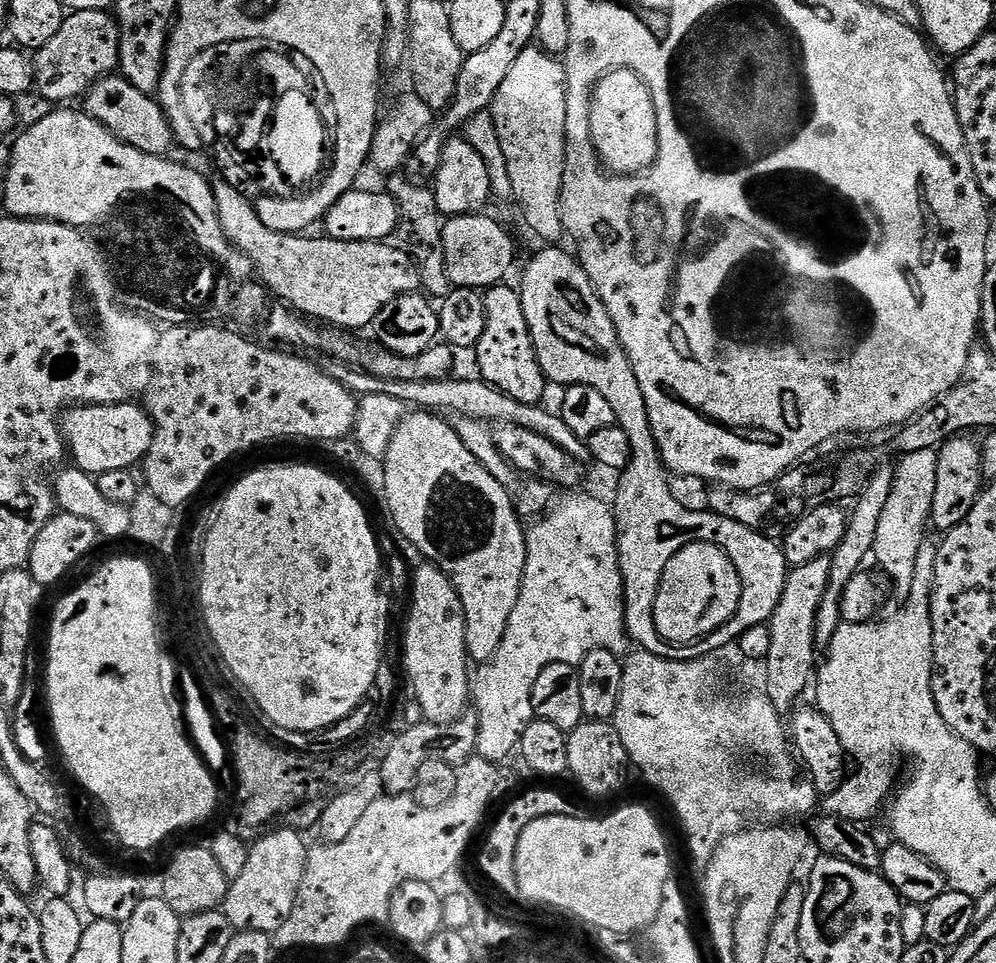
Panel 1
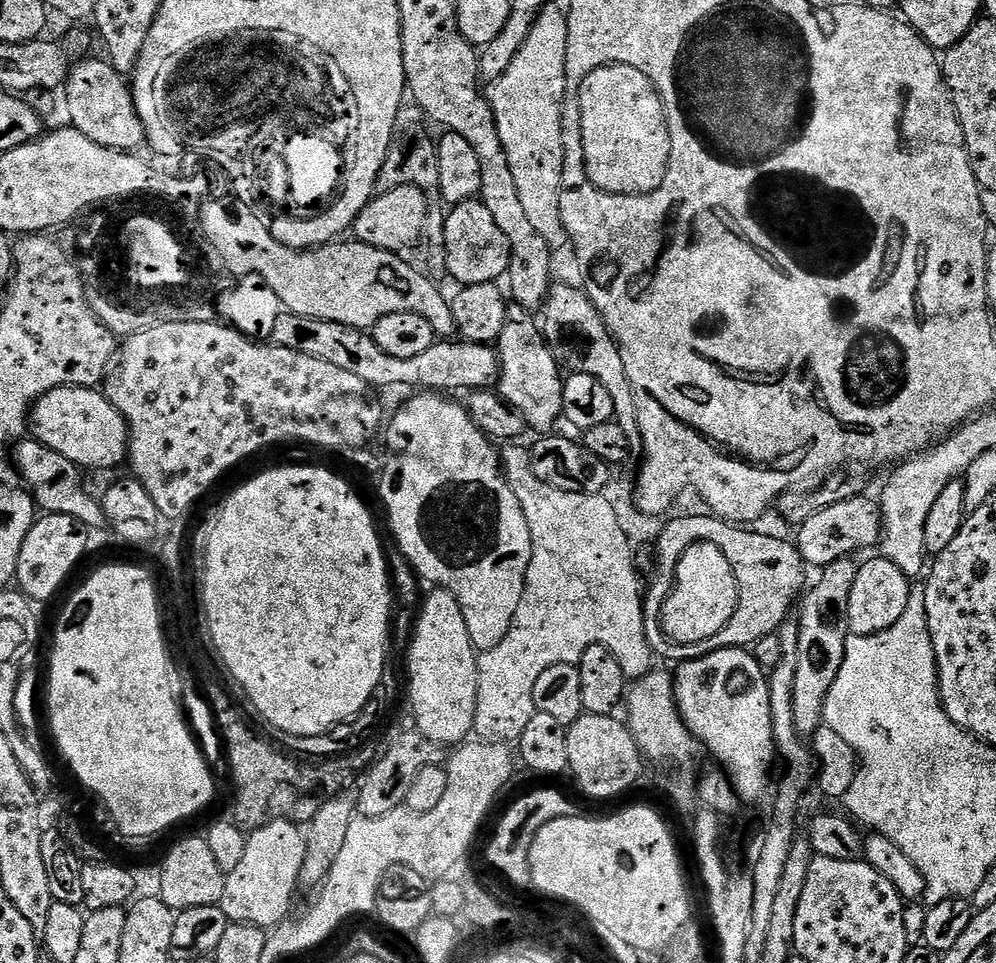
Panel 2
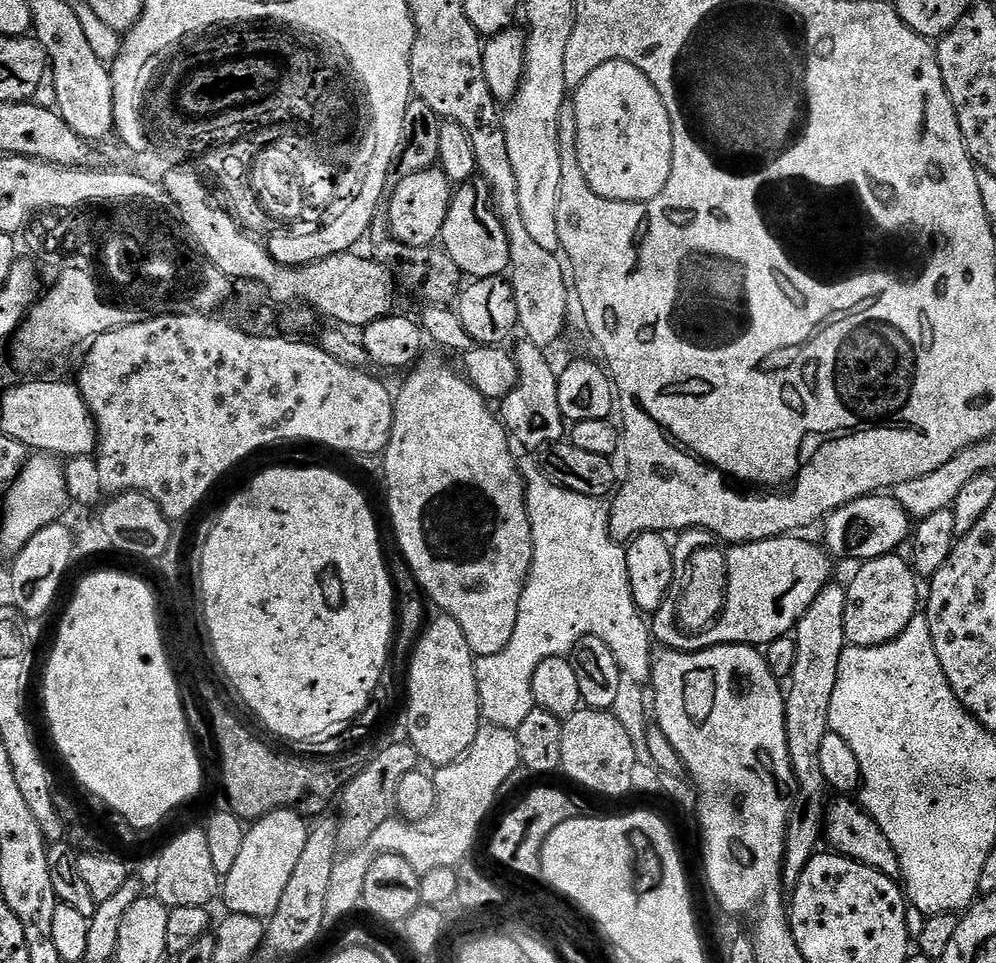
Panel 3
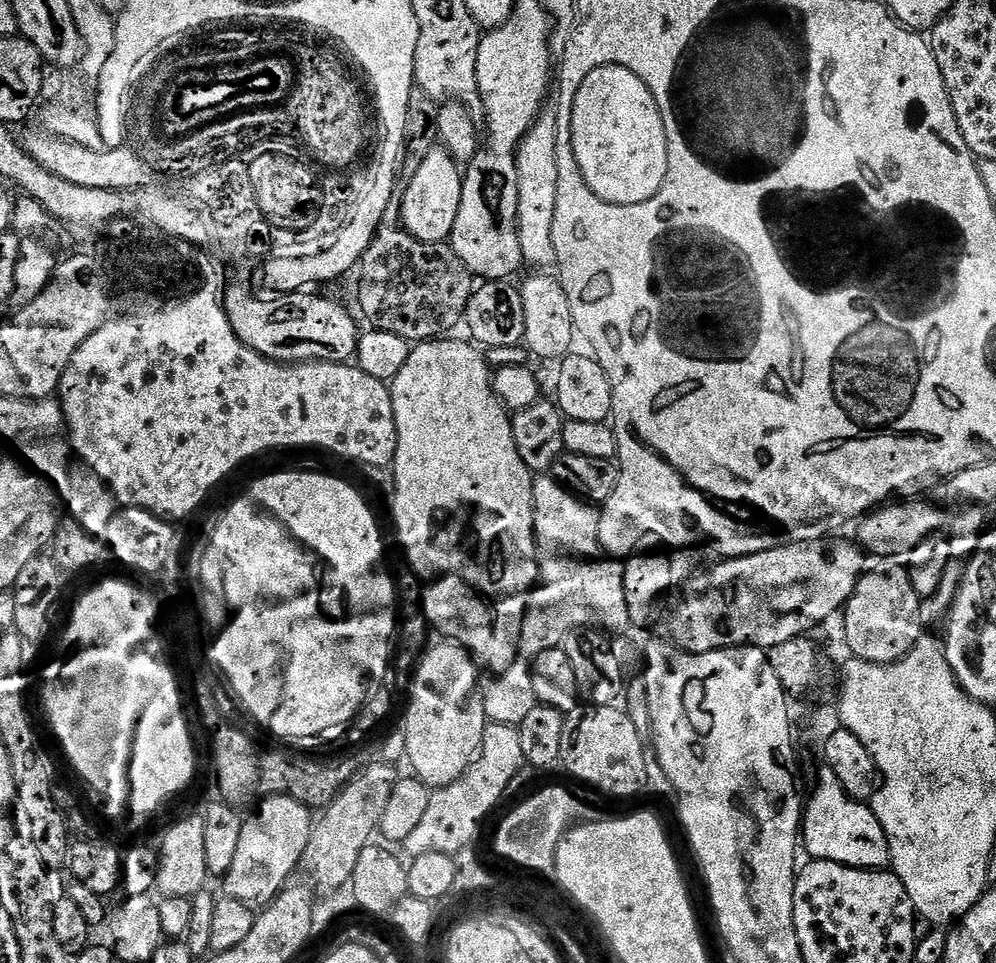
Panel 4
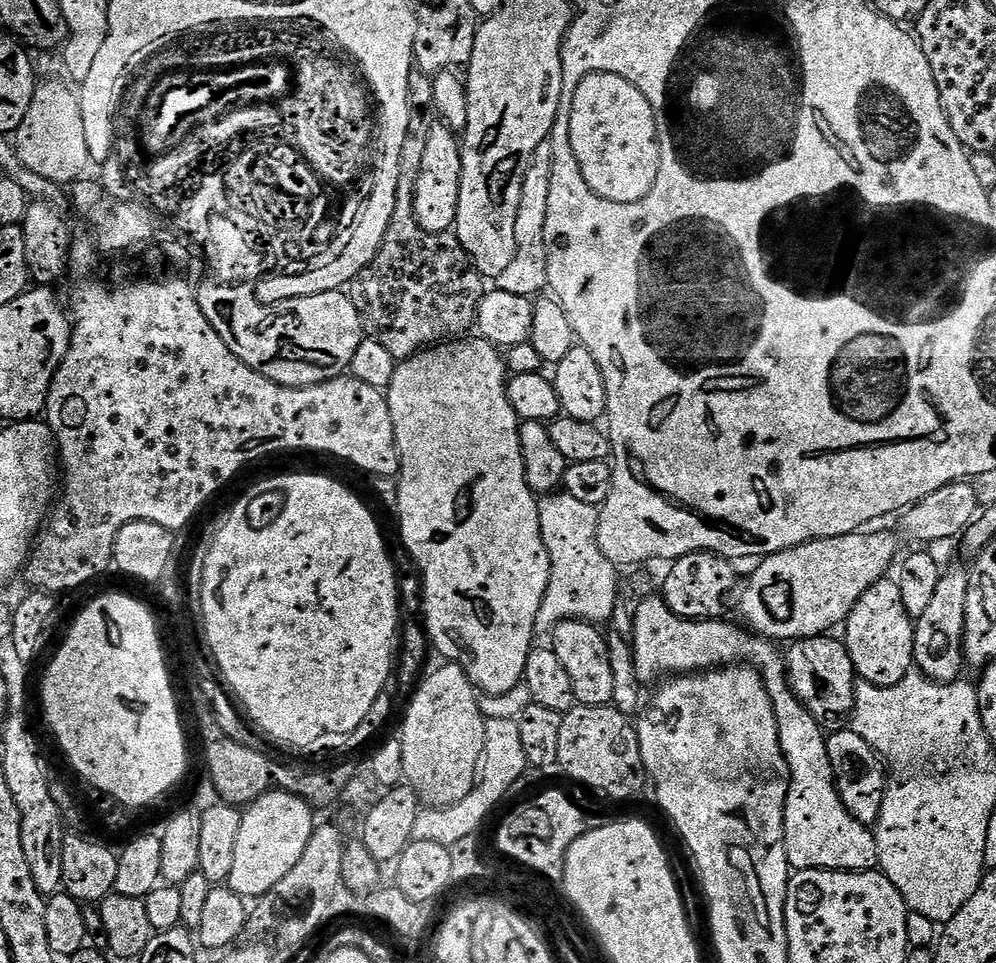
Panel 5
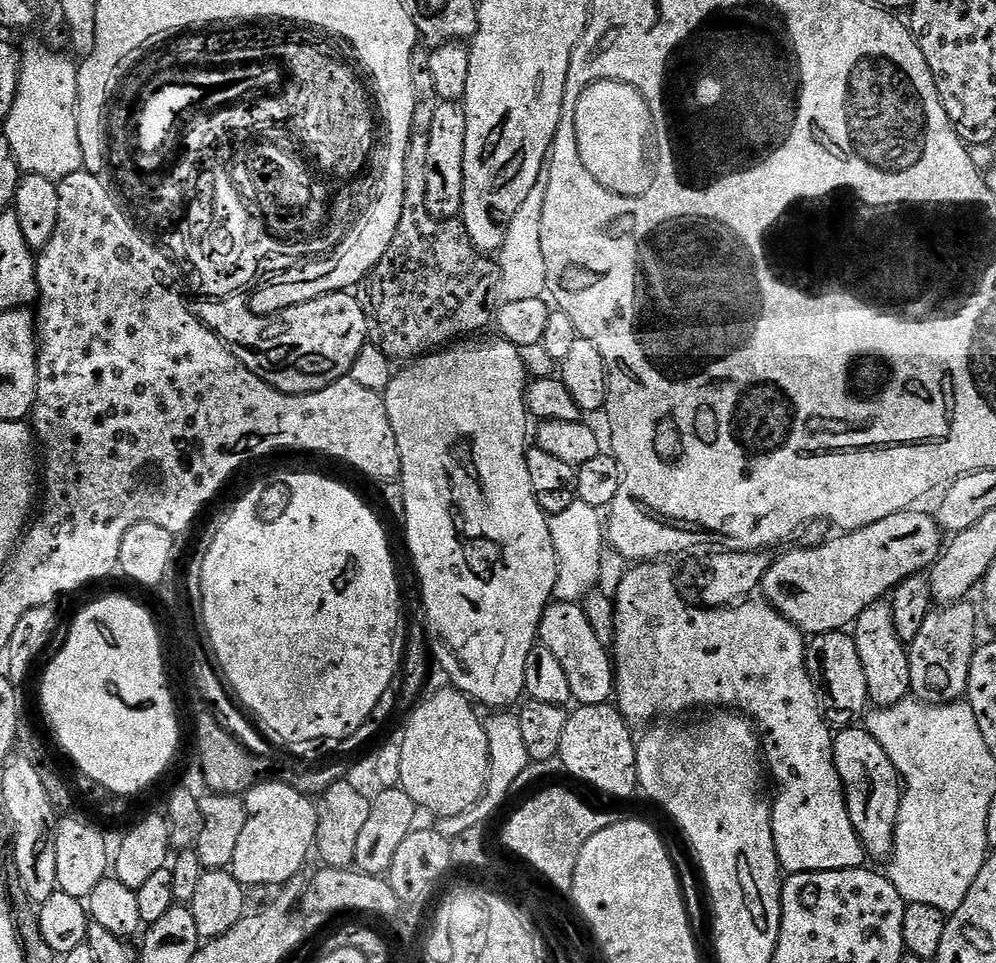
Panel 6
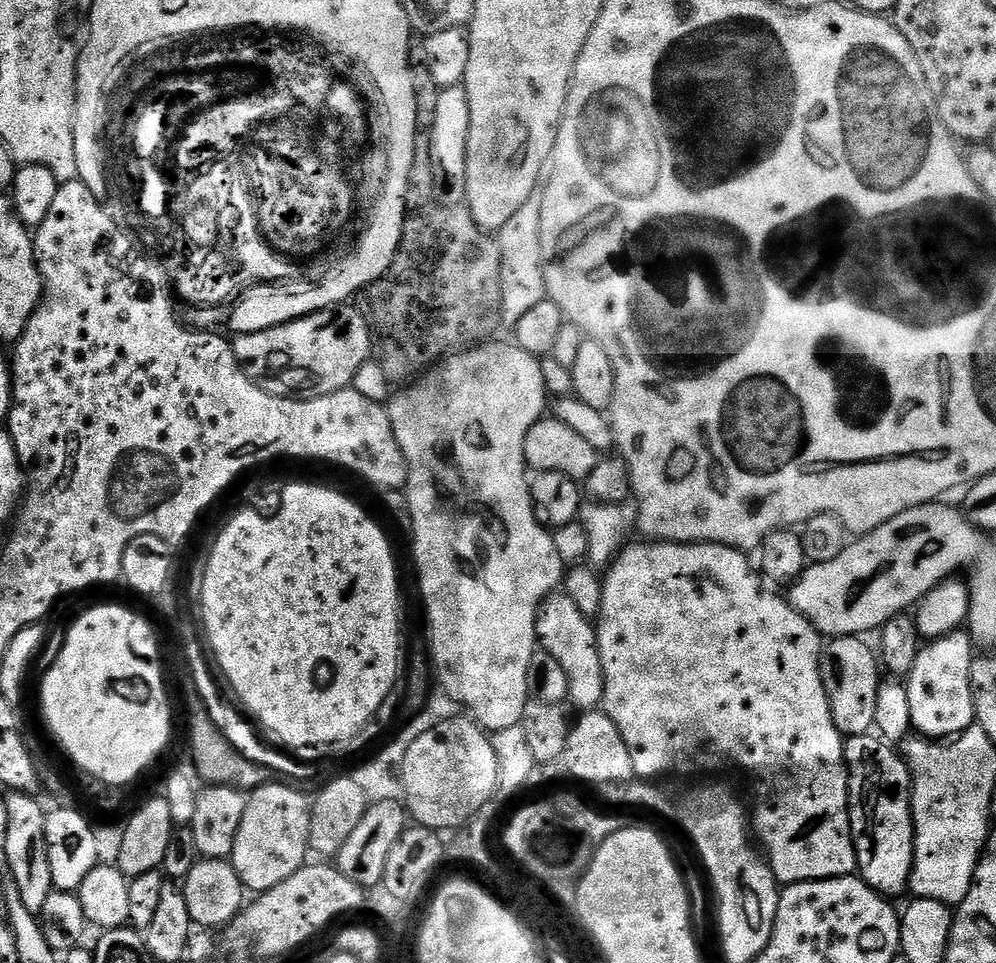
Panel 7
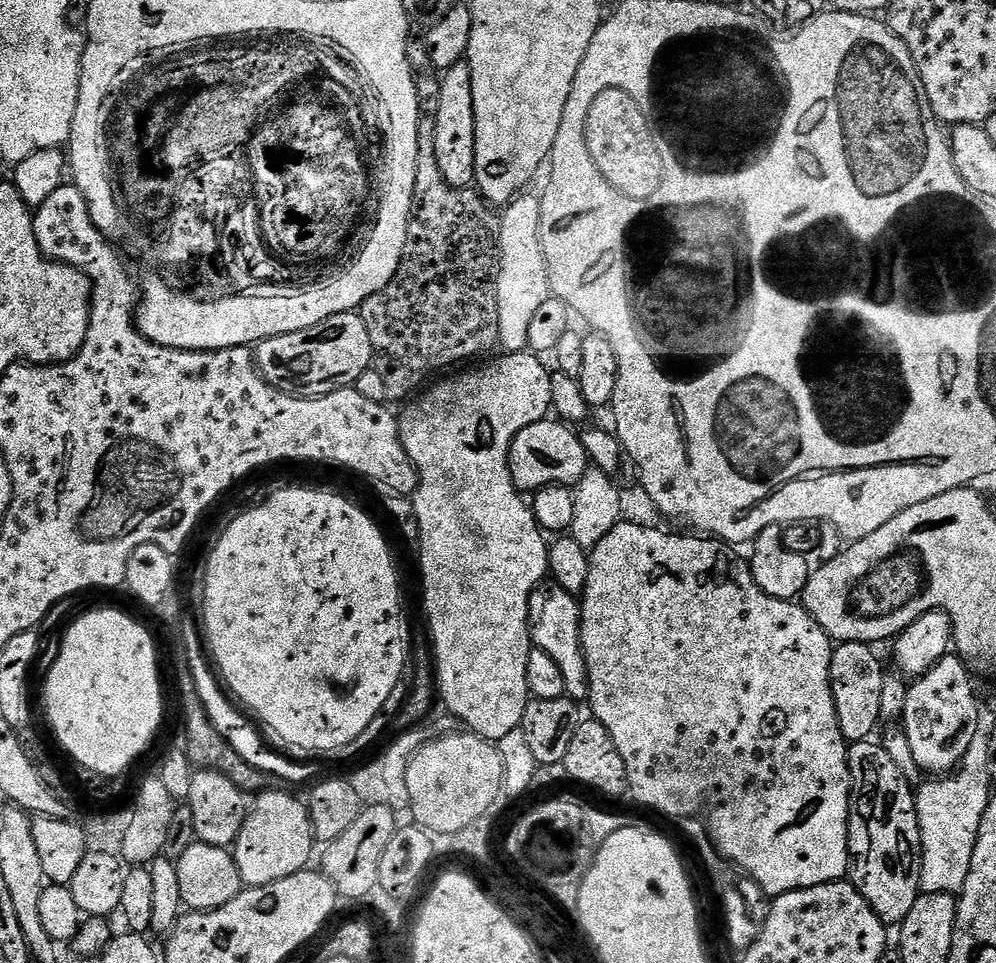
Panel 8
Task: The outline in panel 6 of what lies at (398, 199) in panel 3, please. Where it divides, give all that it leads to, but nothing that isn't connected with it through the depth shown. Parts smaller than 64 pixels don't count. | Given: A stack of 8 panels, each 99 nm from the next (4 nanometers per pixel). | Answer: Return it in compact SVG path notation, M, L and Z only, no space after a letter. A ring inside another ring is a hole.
M437 103L434 122L430 124L428 148L426 210L433 220L455 220L464 210L464 159L466 158L466 114L459 103Z

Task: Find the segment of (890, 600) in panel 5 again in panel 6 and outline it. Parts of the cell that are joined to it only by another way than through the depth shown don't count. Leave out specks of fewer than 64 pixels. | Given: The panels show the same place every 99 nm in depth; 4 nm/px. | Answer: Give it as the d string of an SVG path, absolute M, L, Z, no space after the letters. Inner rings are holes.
M877 602L862 610L854 625L854 639L858 658L862 658L862 670L866 674L869 701L877 708L889 708L909 699L912 687L908 650L896 633L891 603Z

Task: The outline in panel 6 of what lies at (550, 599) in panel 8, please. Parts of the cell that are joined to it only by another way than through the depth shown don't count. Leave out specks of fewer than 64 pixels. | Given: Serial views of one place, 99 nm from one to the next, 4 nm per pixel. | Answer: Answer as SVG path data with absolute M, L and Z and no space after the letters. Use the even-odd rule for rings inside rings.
M565 600L549 603L540 619L538 640L539 643L546 646L546 650L550 650L550 654L554 654L554 658L558 658L558 662L562 665L562 671L566 674L566 679L570 681L570 694L577 705L598 706L607 704L613 699L616 687L613 657L610 655L609 649L598 642L598 636L594 634L590 620L579 603L571 604Z

